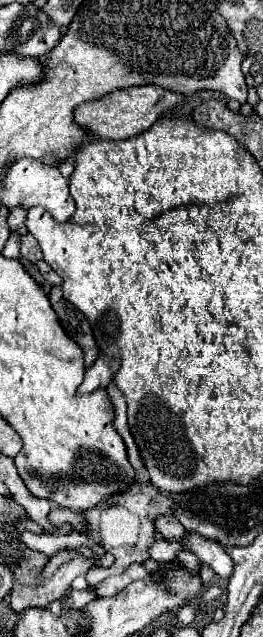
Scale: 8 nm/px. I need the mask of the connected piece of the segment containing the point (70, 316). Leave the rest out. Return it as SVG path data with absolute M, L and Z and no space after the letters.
M54 286L50 290L50 304L58 312L58 318L60 318L62 326L64 326L64 330L68 332L68 336L82 346L82 350L84 350L84 364L90 366L96 360L100 350L96 346L96 340L94 340L94 334L92 334L92 328L90 328L86 316L82 312L78 312L72 304L64 302L60 286Z

